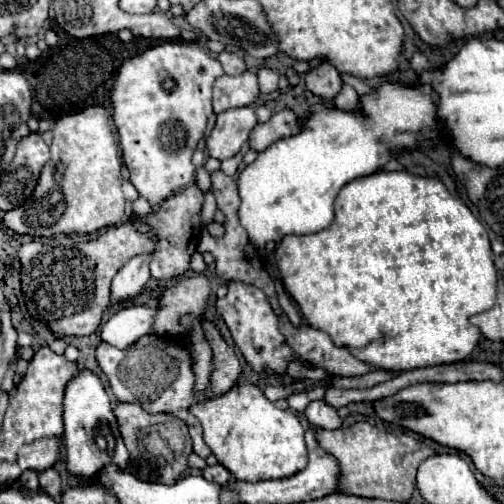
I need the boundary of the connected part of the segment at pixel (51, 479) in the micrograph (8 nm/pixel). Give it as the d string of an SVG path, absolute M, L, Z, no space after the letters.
M47 468L39 474L39 484L41 484L41 490L53 498L61 494L61 478L53 468Z

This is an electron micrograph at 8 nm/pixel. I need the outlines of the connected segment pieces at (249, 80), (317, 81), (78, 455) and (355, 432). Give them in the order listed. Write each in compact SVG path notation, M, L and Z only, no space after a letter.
M243 72L239 76L221 76L213 86L213 108L217 114L237 108L251 106L259 98L259 84L253 72Z
M319 64L317 68L313 68L307 76L305 76L305 84L307 88L325 100L331 100L337 96L337 92L341 90L341 76L337 72L335 66L331 64Z
M81 368L65 388L63 422L65 422L63 442L67 448L67 468L79 480L89 482L89 478L93 478L109 462L117 464L121 470L127 466L129 452L119 434L117 418L111 410L107 388L103 386L101 378L89 368Z
M357 422L353 426L343 426L339 430L317 430L317 444L325 448L331 456L337 456L341 464L341 484L337 484L337 494L361 496L361 498L383 498L405 502L415 490L415 472L419 462L433 456L435 450L423 440L407 434L393 436L379 430L369 422Z

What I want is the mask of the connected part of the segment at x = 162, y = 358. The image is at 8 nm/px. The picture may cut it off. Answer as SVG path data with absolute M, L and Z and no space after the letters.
M147 334L125 350L119 350L107 342L101 342L97 346L97 362L101 370L107 374L111 392L117 396L119 402L137 402L149 414L159 414L159 412L175 414L177 418L185 420L185 424L189 426L193 452L201 458L207 458L211 454L209 446L203 442L203 430L199 420L191 416L187 410L189 404L195 400L193 396L195 376L191 372L191 360L189 360L187 348L183 348L181 356L175 356L173 342L169 344L169 342L163 342L163 338Z

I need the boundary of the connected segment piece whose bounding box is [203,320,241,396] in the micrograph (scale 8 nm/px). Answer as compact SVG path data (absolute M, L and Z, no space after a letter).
M203 322L205 336L213 348L213 376L211 376L211 396L227 392L241 374L241 364L233 348L221 338L217 328L211 322Z

